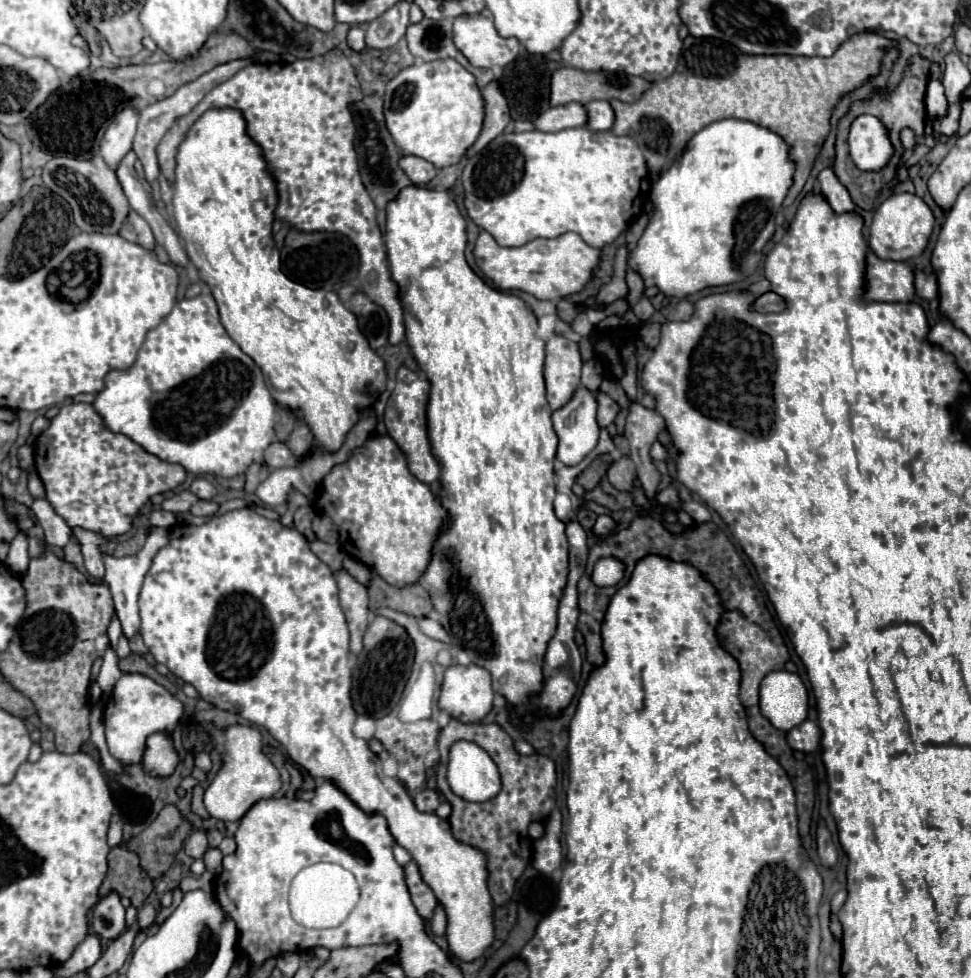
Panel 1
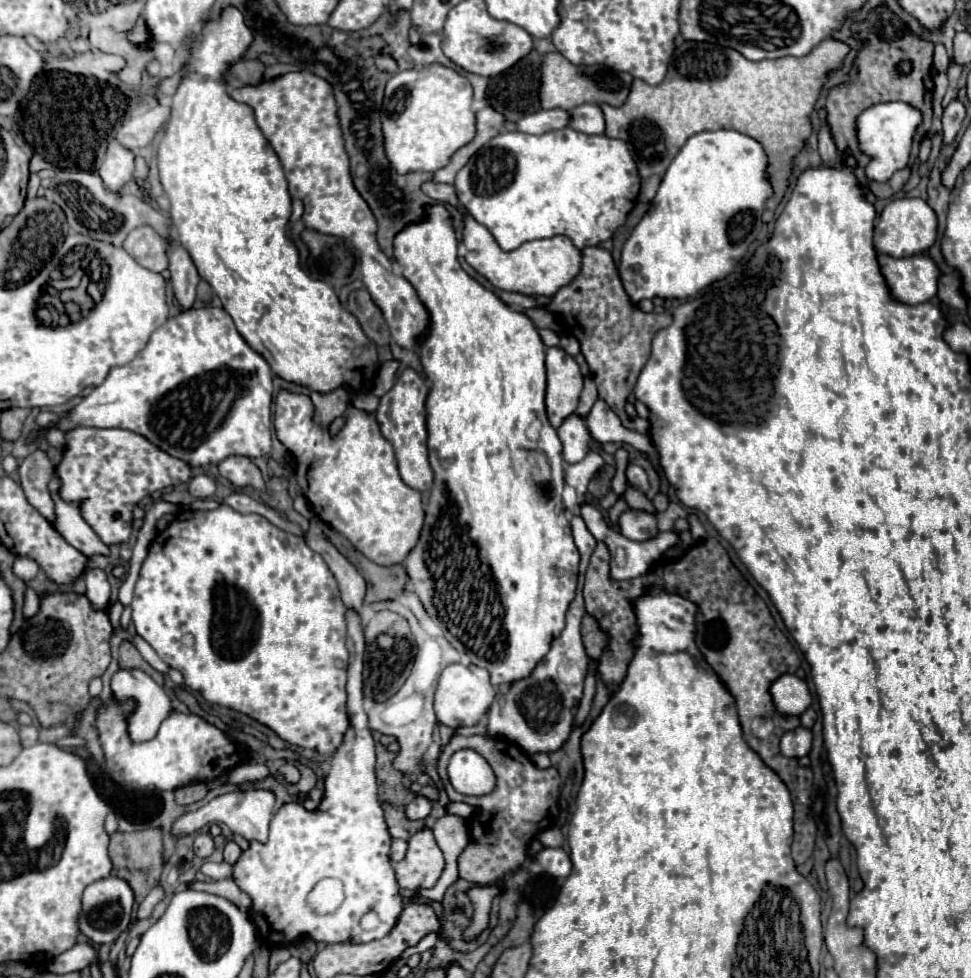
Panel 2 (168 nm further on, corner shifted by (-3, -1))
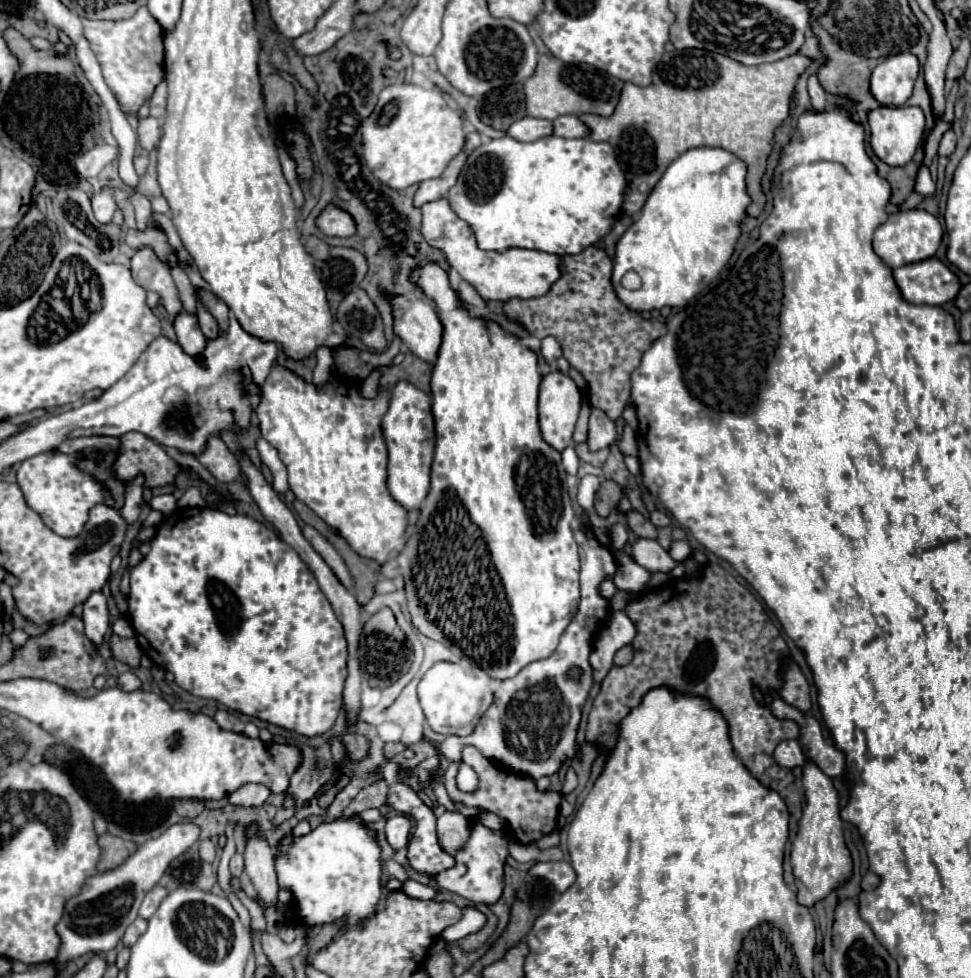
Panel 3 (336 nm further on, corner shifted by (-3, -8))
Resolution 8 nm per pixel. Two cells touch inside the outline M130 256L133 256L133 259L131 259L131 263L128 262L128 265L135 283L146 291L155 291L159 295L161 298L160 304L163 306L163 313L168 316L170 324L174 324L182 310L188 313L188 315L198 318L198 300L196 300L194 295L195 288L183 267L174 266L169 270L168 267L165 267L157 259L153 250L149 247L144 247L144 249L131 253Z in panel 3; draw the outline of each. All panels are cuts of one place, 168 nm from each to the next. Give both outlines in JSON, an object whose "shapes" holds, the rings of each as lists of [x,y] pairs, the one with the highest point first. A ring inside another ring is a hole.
{"shapes":[[[[149,247],[131,253],[130,256],[133,259],[128,265],[135,283],[146,291],[155,291],[159,295],[163,313],[173,325],[183,307],[169,268],[157,259]]],[[[180,266],[172,267],[170,272],[177,287],[183,310],[188,313],[188,315],[198,318],[198,300],[195,298],[195,288],[188,277],[188,273]]]]}

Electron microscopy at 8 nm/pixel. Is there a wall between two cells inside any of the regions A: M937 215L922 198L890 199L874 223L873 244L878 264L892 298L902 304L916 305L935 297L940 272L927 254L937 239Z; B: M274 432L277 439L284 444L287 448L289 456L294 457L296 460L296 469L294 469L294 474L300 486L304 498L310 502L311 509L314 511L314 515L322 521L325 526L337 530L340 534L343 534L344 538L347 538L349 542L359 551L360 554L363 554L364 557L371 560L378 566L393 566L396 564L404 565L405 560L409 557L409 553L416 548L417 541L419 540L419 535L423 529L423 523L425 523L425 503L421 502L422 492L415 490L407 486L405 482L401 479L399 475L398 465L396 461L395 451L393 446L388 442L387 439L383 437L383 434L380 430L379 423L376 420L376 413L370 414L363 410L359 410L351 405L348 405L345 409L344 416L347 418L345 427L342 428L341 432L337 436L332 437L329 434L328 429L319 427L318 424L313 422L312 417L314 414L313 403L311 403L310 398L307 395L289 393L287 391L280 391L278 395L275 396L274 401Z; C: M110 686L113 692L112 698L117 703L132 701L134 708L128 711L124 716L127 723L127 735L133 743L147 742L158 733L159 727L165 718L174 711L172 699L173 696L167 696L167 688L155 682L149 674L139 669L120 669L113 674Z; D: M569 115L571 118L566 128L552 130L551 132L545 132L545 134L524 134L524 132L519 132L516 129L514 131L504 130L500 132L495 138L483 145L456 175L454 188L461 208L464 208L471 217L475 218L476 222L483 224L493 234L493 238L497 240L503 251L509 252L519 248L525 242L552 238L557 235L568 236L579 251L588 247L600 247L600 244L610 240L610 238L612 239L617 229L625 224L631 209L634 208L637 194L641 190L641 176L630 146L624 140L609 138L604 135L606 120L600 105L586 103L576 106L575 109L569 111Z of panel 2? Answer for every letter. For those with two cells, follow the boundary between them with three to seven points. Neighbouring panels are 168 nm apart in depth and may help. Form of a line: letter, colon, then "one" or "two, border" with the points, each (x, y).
A: two, border (878, 253), (886, 253), (894, 257), (905, 257), (921, 252), (926, 253)
B: one
C: one
D: two, border (568, 126), (583, 133), (603, 134)

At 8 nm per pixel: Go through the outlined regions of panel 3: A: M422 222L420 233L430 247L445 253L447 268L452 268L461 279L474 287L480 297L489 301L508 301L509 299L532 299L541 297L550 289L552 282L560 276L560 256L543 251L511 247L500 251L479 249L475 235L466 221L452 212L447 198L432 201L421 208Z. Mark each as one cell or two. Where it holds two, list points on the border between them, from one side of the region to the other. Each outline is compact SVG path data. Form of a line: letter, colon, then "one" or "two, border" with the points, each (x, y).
A: one

